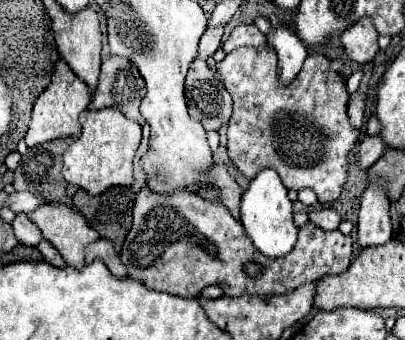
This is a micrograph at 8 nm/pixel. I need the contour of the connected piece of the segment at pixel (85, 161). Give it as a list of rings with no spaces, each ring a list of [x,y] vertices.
[[[116,108],[84,110],[80,114],[82,134],[64,152],[62,176],[66,182],[76,184],[88,194],[102,194],[110,186],[130,186],[132,184],[132,158],[138,150],[142,128],[138,122],[128,120]]]

